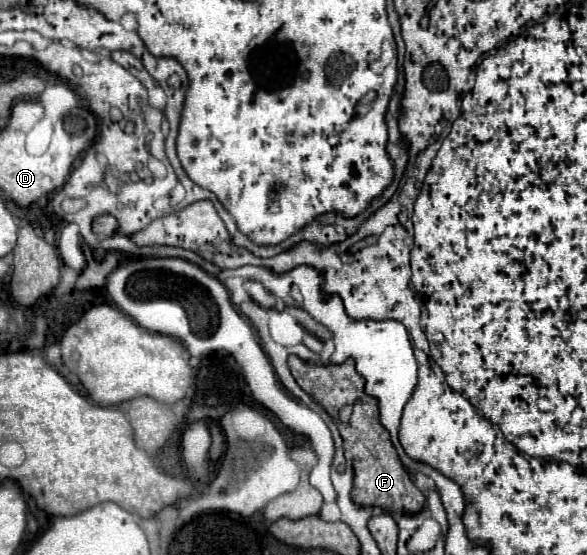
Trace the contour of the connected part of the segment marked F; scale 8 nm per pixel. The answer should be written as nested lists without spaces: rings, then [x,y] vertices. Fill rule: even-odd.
[[[289,357],[291,375],[297,379],[297,385],[311,395],[337,423],[343,437],[345,457],[353,459],[353,503],[361,507],[381,507],[387,513],[407,513],[417,515],[425,505],[425,495],[413,485],[409,473],[401,465],[395,447],[389,441],[389,431],[379,423],[377,399],[365,393],[365,379],[355,371],[355,361],[347,359],[341,365],[313,365],[305,363],[299,357]],[[349,405],[353,409],[347,423],[339,419],[339,411]]]

